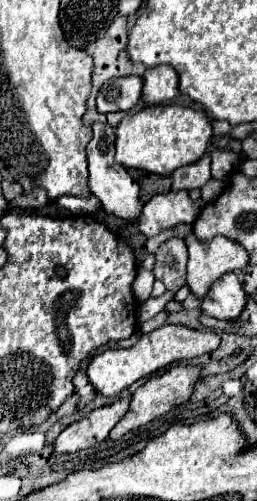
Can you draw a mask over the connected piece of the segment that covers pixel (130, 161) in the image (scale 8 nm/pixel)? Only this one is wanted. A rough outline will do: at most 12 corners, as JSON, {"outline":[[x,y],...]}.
{"outline":[[144,107],[116,127],[116,161],[172,175],[206,153],[202,109]]}

